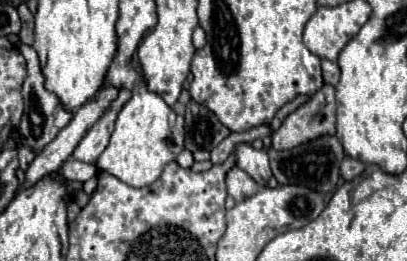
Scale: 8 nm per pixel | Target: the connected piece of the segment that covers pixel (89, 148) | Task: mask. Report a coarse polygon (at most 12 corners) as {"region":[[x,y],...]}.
{"region":[[120,90],[84,134],[74,158],[94,164],[110,142],[116,118],[132,98]]}

